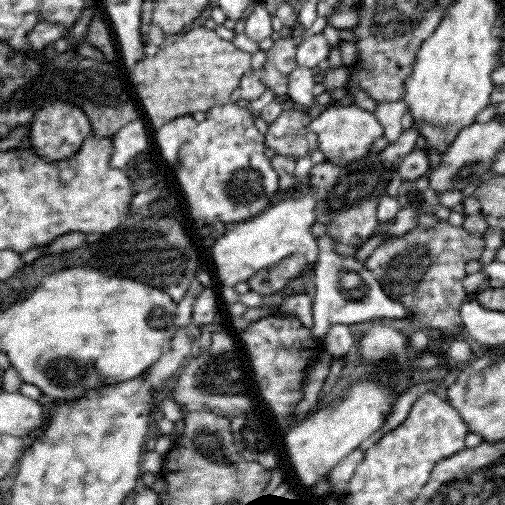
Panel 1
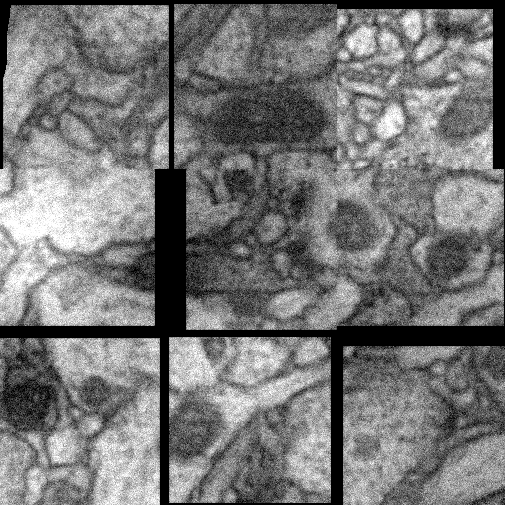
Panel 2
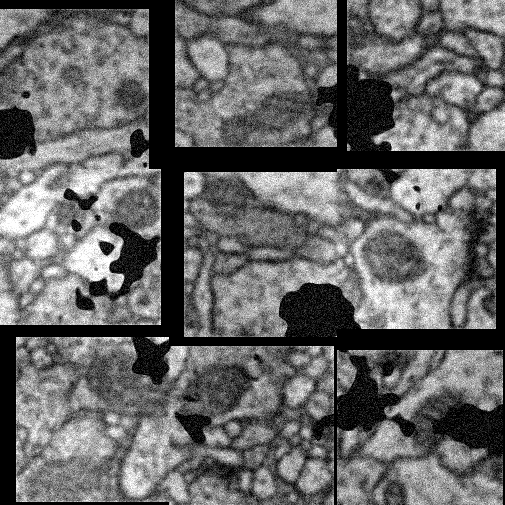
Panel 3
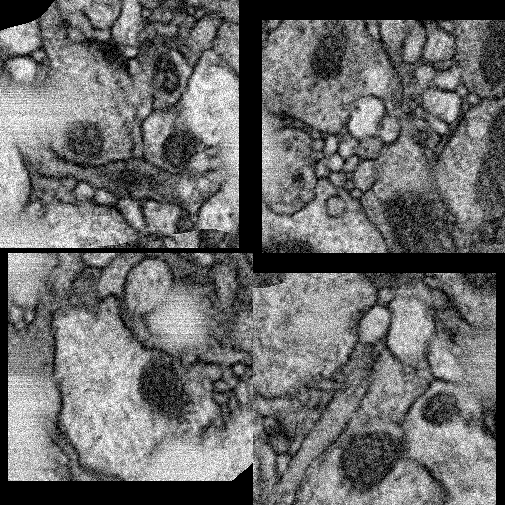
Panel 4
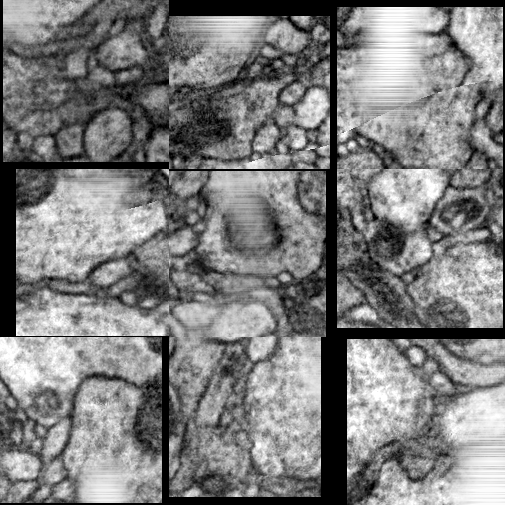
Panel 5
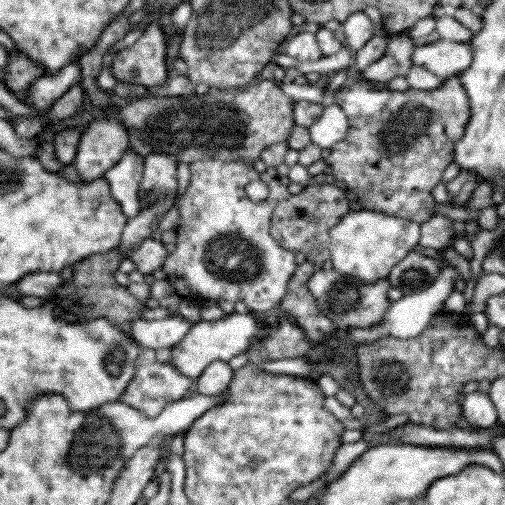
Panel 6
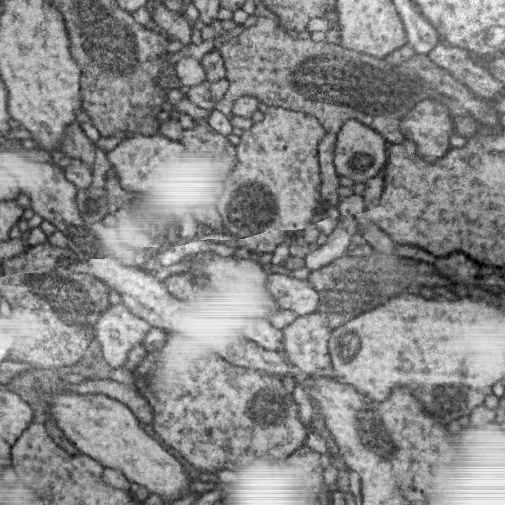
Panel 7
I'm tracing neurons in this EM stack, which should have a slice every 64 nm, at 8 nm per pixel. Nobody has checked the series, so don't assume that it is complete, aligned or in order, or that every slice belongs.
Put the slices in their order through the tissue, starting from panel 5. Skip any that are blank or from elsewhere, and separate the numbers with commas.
5, 4, 6, 2, 3, 7, 1

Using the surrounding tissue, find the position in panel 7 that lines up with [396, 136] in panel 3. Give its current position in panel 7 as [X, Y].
[458, 4]

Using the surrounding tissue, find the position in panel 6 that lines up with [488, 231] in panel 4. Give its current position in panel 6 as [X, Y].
[171, 62]

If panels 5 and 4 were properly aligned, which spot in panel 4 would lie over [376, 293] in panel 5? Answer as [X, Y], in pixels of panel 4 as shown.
[140, 187]

